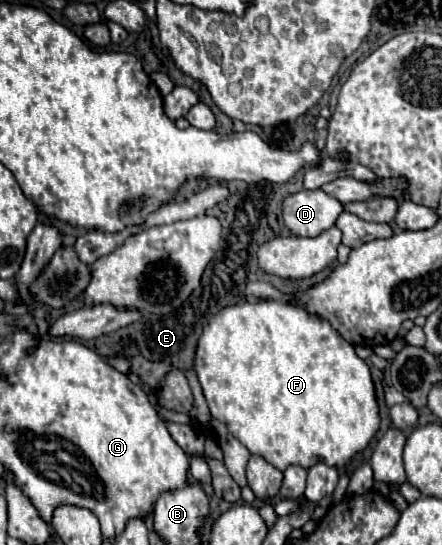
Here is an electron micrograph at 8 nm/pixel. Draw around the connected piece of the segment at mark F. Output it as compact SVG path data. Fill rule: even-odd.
M247 302L217 312L197 344L193 368L203 386L211 416L223 422L251 454L265 458L277 470L285 470L291 464L311 468L317 462L341 470L357 452L367 448L381 424L369 366L325 318L287 302Z

